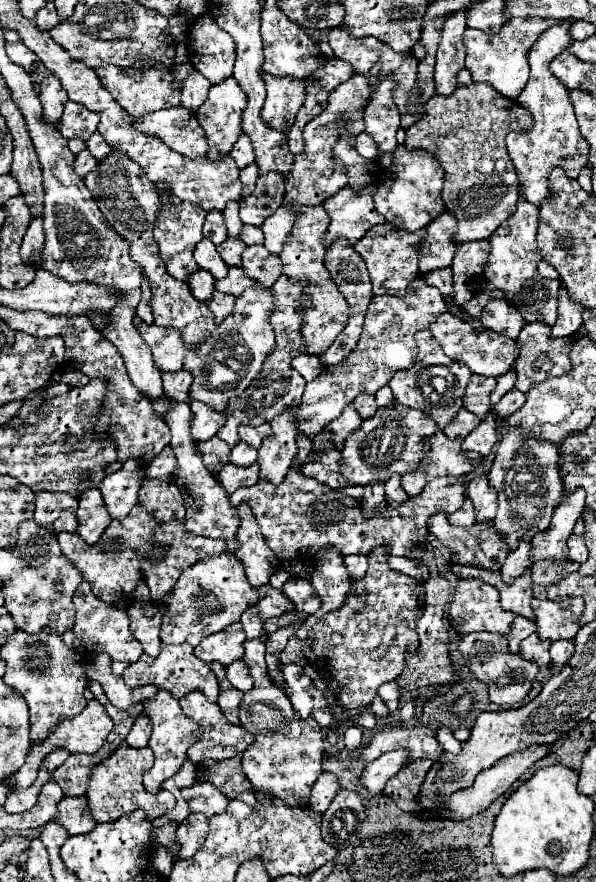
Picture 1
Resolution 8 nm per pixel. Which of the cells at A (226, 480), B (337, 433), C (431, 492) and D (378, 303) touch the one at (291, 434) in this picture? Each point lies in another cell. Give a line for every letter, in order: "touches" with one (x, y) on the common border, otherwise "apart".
A: touches (258, 470)
B: apart
C: touches (275, 484)
D: touches (294, 422)

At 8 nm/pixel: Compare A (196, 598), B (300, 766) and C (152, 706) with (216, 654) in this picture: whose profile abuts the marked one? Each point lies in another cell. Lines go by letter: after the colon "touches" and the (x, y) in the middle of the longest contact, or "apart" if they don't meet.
A: touches (215, 632)
B: touches (243, 649)
C: apart

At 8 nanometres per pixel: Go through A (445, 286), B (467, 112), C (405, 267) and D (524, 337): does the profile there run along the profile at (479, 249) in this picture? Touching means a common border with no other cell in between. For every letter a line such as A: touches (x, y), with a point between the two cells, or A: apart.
A: touches (453, 288)
B: touches (471, 241)
C: apart
D: apart

